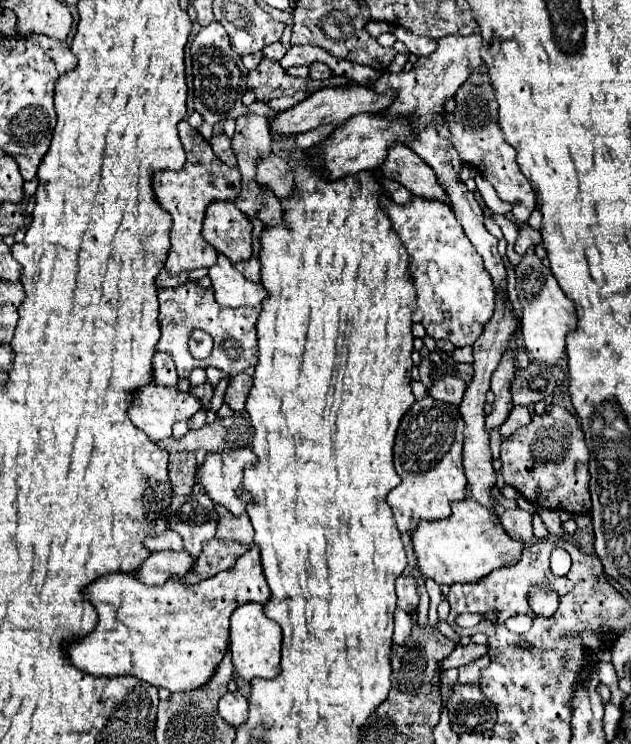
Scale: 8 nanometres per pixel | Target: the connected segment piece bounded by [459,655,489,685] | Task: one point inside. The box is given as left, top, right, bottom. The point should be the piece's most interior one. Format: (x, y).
(471, 673)

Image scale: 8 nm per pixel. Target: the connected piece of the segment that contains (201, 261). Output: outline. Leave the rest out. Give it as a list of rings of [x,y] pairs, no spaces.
[[[185,119],[177,125],[181,143],[187,151],[187,163],[181,171],[157,171],[153,175],[153,193],[157,203],[171,215],[173,227],[169,233],[171,247],[167,251],[165,269],[169,275],[179,275],[183,271],[193,271],[201,267],[211,267],[217,261],[217,251],[203,239],[201,225],[207,205],[213,199],[221,201],[233,201],[239,195],[239,183],[241,175],[237,169],[229,169],[225,163],[221,163],[215,153],[211,151],[211,145],[203,135],[193,129]]]

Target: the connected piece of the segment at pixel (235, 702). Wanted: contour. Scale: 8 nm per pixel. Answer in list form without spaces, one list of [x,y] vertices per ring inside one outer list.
[[[227,691],[219,699],[219,715],[235,727],[239,727],[247,719],[247,711],[249,711],[249,703],[239,691],[233,691],[233,693]]]

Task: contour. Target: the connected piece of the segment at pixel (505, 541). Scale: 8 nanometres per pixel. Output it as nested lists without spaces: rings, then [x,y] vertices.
[[[467,497],[463,501],[453,501],[451,513],[453,515],[437,521],[421,519],[409,535],[423,577],[429,577],[439,585],[475,583],[493,569],[507,567],[521,557],[523,543],[509,539],[501,525],[495,523],[493,513],[481,507],[475,499]]]

